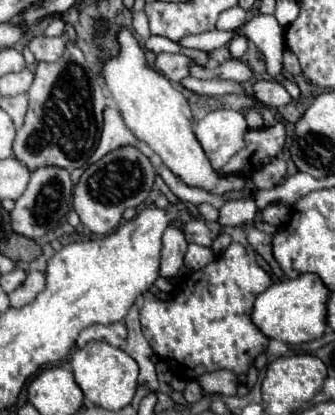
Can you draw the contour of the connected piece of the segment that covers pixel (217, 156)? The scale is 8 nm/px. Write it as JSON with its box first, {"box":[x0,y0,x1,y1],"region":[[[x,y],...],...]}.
{"box":[195,110,247,170],"region":[[[213,110],[195,126],[195,138],[203,146],[213,170],[221,170],[243,142],[247,122],[237,110]]]}

